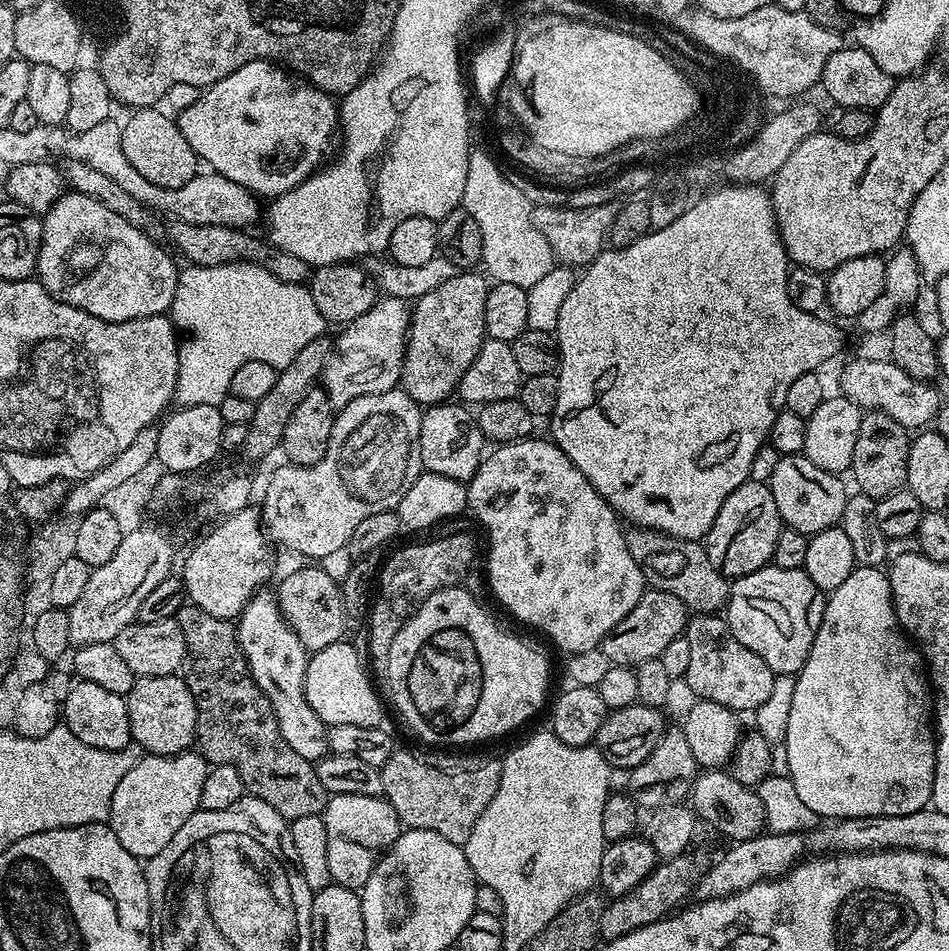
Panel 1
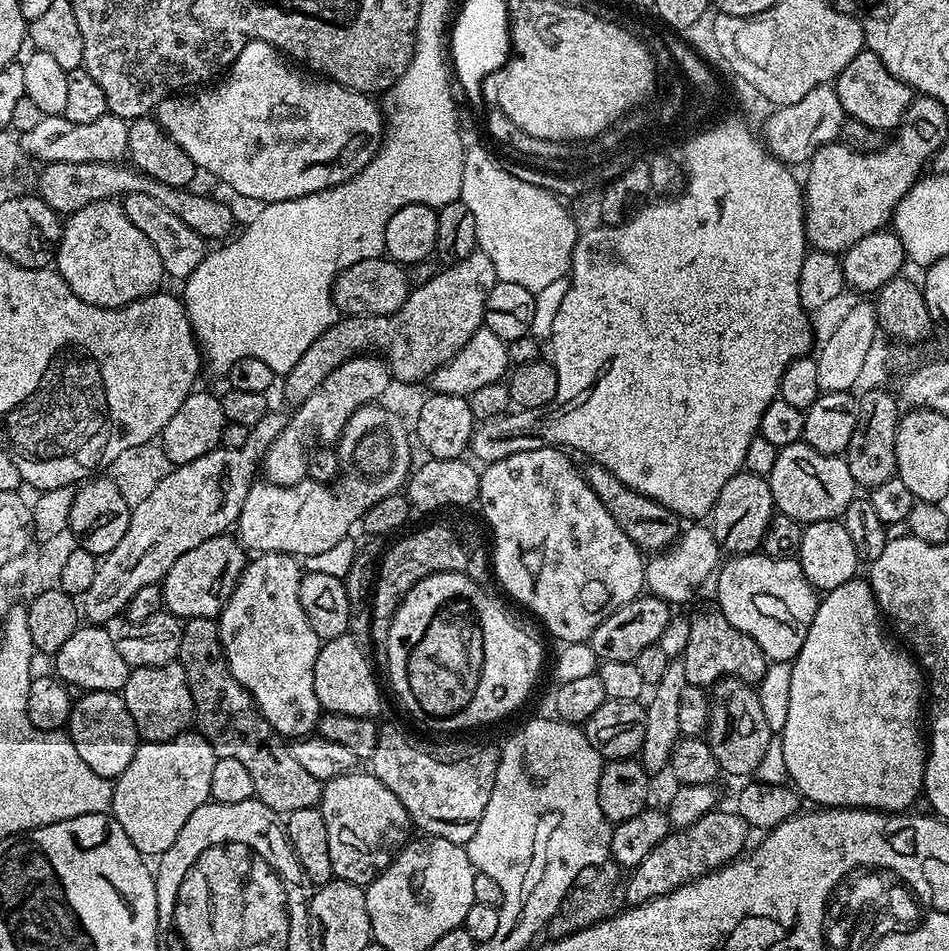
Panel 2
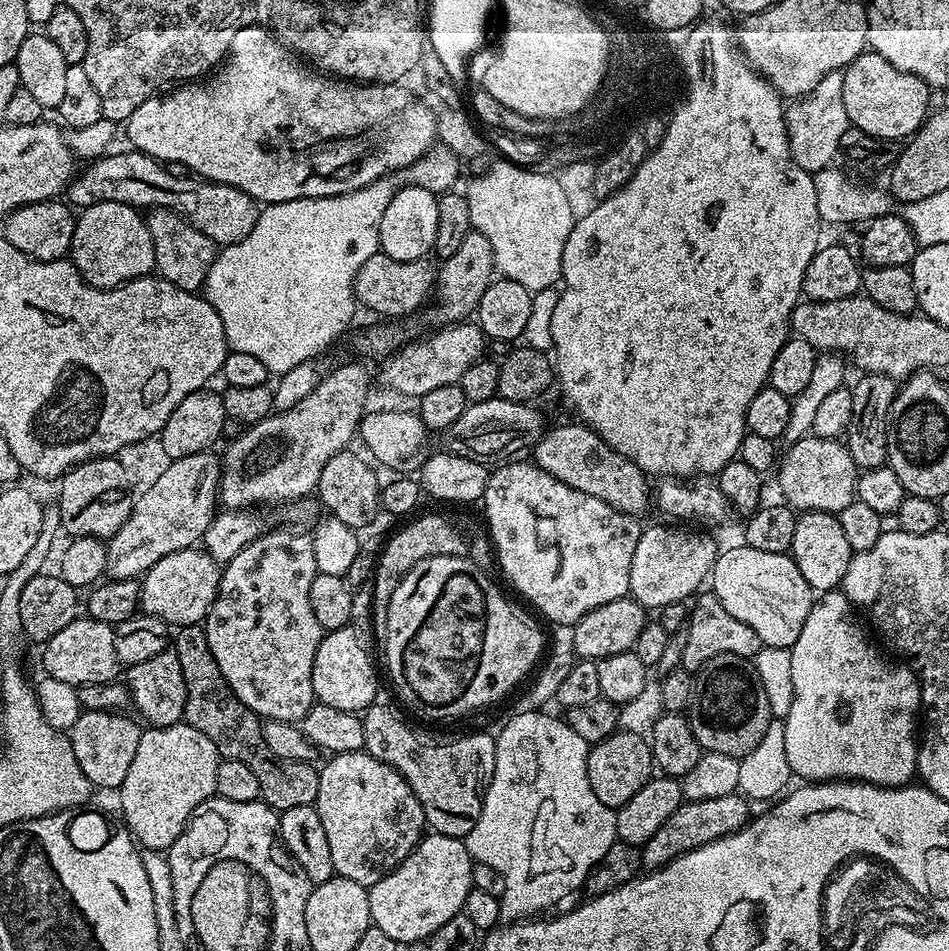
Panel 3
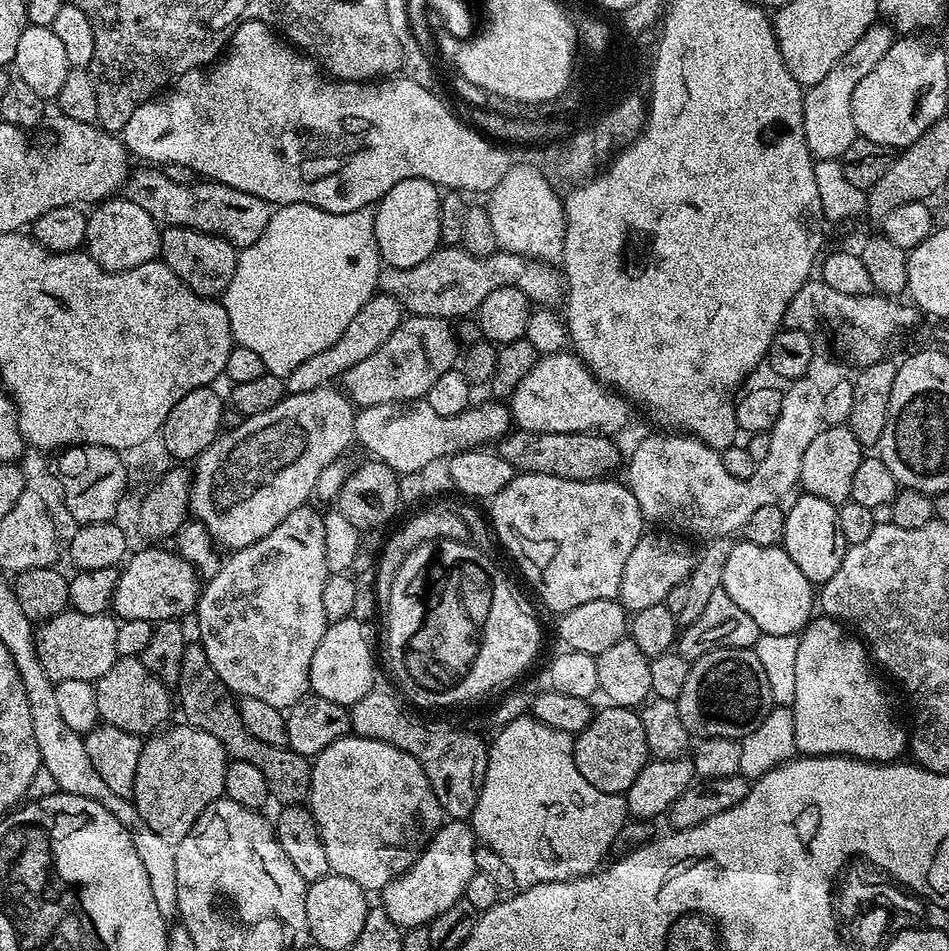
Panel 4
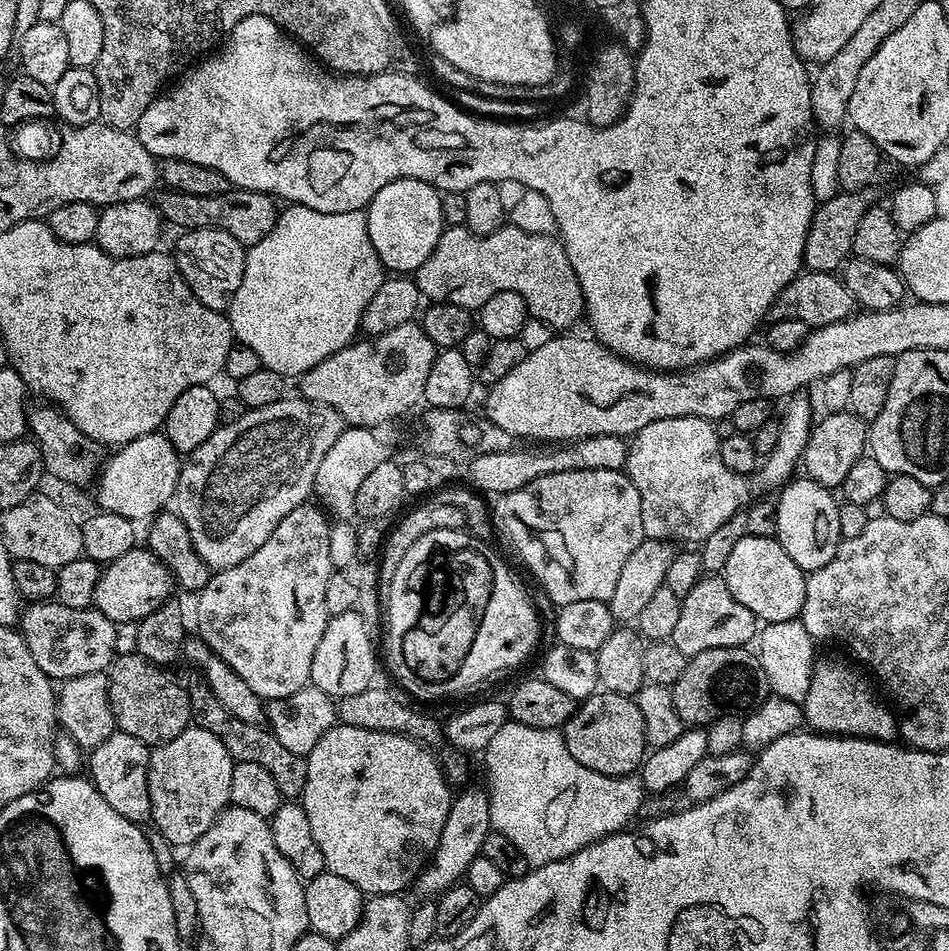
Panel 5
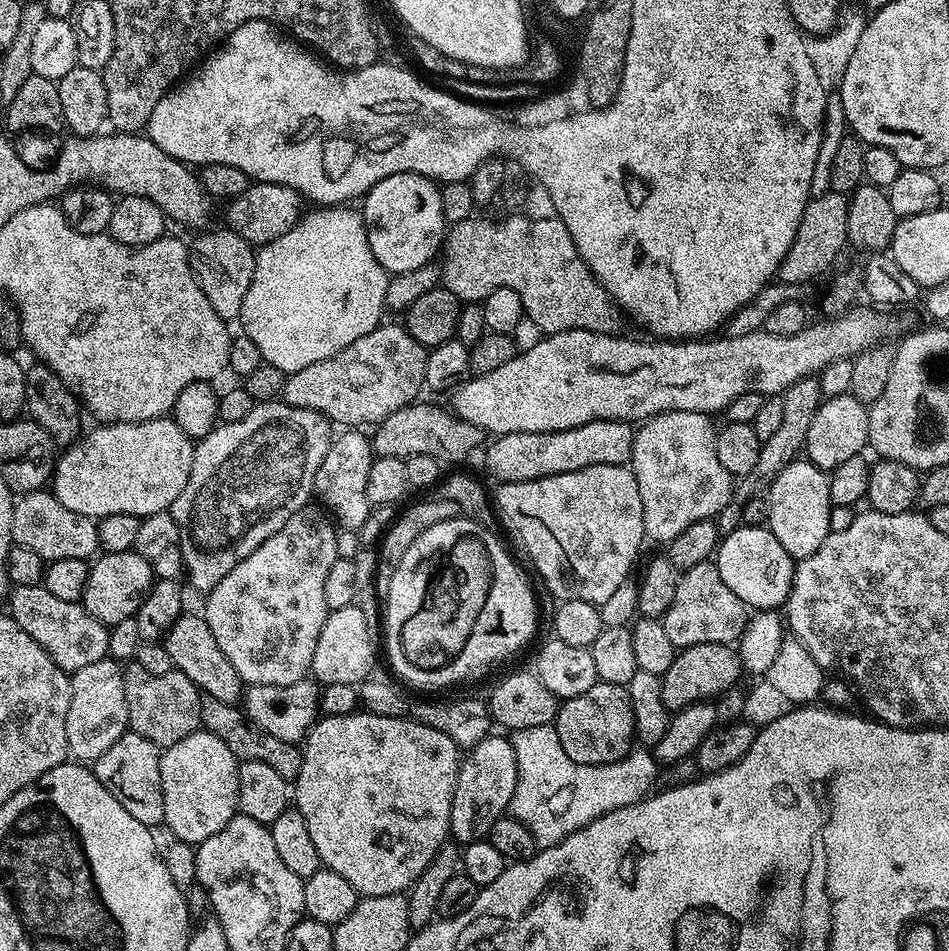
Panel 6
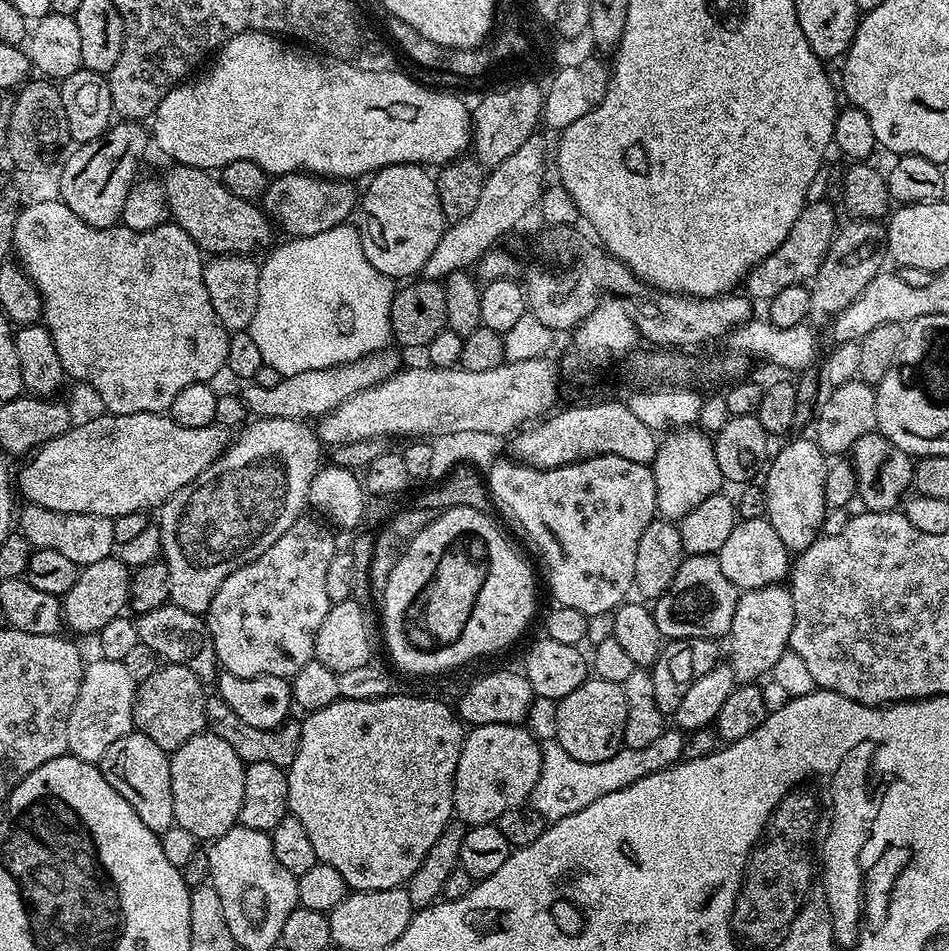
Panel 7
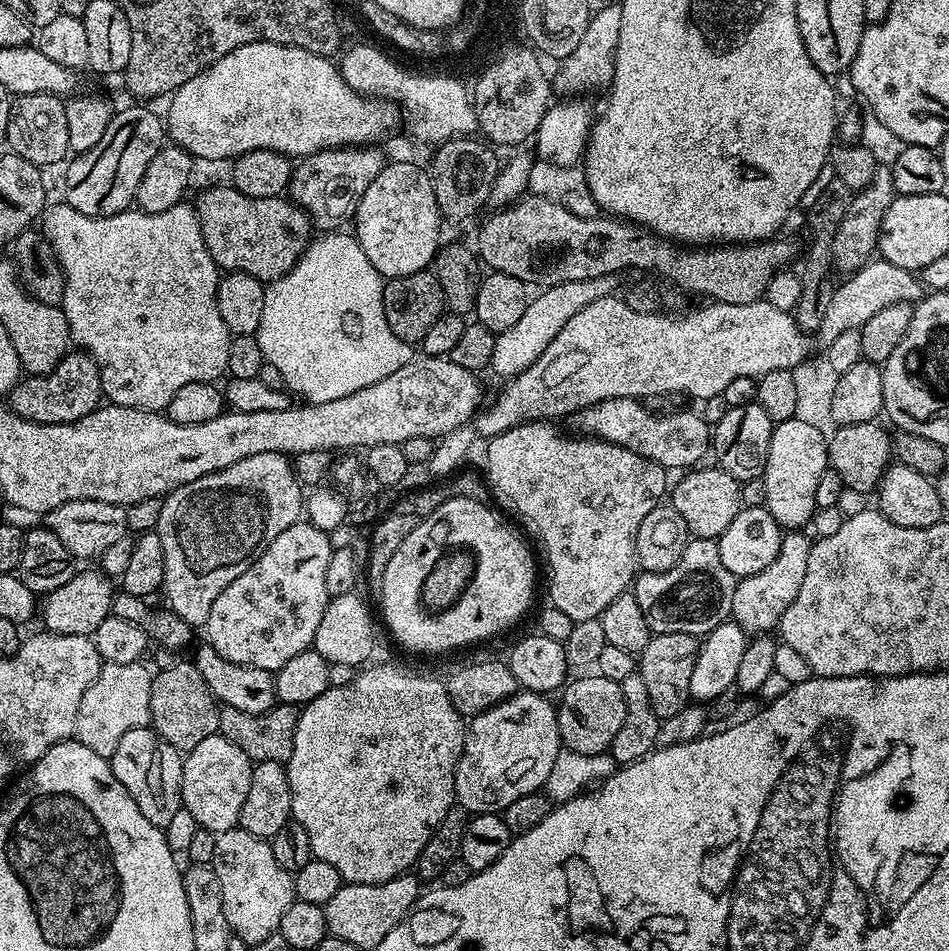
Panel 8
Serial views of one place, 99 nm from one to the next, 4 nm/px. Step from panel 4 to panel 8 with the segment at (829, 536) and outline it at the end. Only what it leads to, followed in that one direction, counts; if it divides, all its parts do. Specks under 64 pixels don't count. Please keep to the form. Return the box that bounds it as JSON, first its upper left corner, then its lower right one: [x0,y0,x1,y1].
[762,418,828,530]

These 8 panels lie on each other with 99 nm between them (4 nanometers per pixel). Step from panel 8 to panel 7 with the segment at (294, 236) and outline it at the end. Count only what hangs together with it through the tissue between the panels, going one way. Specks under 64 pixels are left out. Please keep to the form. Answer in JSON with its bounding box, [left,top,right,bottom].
[162,163,274,254]

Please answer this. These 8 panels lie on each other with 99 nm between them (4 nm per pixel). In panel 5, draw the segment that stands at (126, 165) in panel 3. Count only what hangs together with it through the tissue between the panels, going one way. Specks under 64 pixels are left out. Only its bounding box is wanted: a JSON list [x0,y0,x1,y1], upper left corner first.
[158,188,278,246]

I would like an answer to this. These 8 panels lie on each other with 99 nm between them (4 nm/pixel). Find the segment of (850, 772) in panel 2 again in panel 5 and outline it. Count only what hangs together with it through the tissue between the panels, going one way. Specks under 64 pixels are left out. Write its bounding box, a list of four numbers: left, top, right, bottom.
[802,659,898,741]

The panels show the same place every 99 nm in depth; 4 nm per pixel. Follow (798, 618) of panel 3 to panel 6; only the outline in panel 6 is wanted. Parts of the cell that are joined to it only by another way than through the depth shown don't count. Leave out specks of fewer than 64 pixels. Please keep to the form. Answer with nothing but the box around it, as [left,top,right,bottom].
[714,526,794,610]

